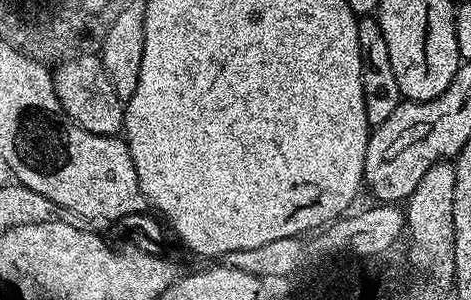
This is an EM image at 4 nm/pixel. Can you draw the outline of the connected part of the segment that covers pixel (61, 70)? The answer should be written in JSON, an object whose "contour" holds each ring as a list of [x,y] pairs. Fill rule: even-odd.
{"contour":[[[88,51],[61,61],[54,66],[53,80],[61,107],[85,131],[114,137],[122,130],[125,105],[120,101],[117,91],[113,91],[109,75],[105,75],[102,56]]]}

